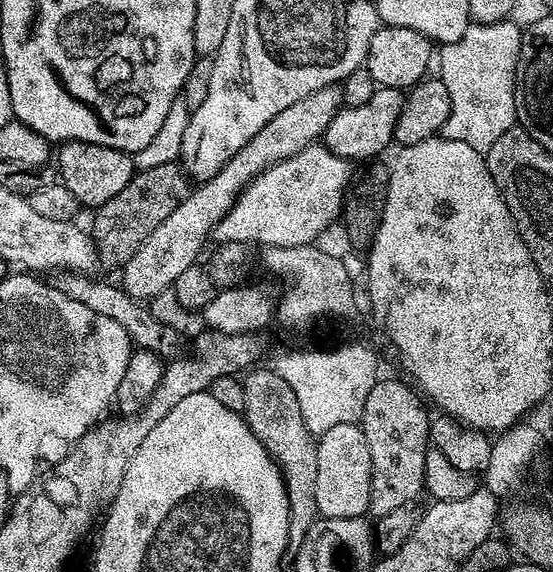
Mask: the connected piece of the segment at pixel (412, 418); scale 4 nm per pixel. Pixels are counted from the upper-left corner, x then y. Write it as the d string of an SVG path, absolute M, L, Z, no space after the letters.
M385 377L378 380L368 395L360 419L364 440L368 440L368 452L372 456L369 513L374 514L375 519L407 509L410 501L424 490L424 460L427 450L431 449L432 418L426 415L427 407L415 389L403 382Z

